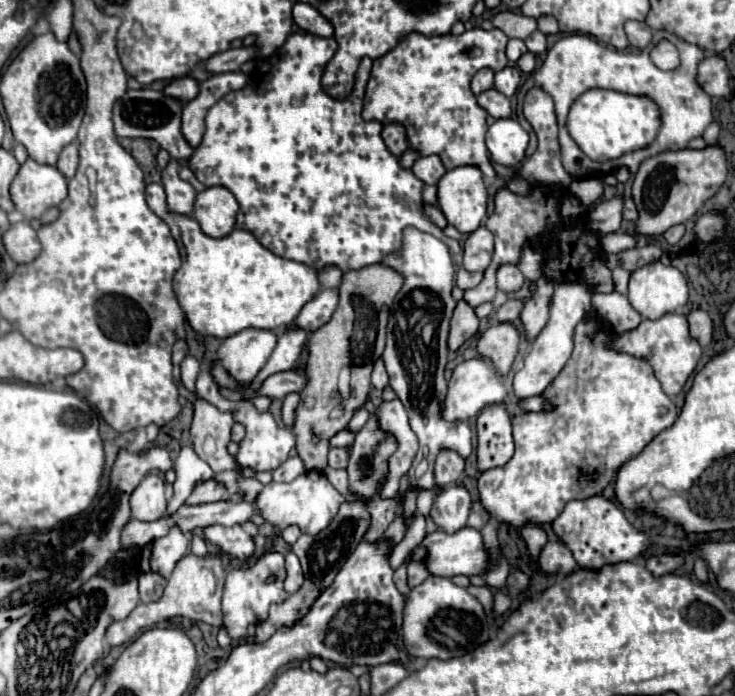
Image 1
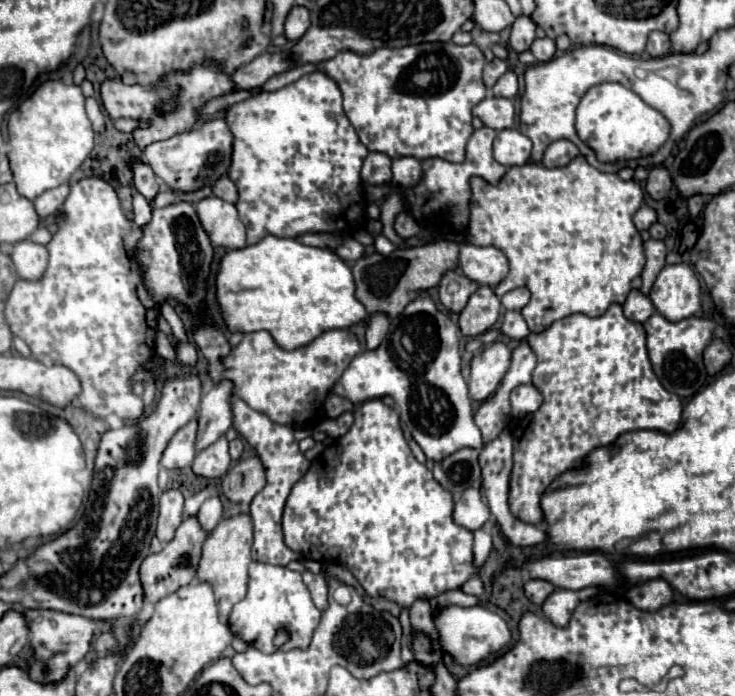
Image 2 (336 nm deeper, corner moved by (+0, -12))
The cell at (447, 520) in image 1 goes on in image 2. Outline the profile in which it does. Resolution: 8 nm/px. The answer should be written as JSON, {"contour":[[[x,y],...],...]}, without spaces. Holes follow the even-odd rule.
{"contour":[[[467,488],[457,500],[455,500],[455,510],[453,510],[453,520],[455,524],[467,528],[467,530],[477,530],[489,520],[491,512],[487,504],[481,500],[481,492],[475,488]]]}

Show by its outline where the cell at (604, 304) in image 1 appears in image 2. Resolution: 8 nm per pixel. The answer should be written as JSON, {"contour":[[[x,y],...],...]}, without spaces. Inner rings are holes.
{"contour":[[[631,290],[623,304],[623,312],[631,322],[643,324],[649,320],[649,316],[655,312],[655,308],[647,296],[643,296],[639,290]]]}

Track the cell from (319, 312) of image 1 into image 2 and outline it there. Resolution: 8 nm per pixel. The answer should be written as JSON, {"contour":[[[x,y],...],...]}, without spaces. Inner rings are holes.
{"contour":[[[327,330],[311,344],[295,350],[279,348],[267,332],[253,332],[245,334],[239,346],[225,358],[225,376],[233,380],[235,394],[243,402],[267,414],[273,422],[293,428],[313,428],[325,418],[323,402],[329,388],[359,352],[359,342],[347,330]]]}

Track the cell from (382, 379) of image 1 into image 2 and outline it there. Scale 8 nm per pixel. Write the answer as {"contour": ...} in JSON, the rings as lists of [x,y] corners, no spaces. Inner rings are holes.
{"contour":[[[373,314],[369,318],[367,334],[365,334],[367,350],[375,350],[383,342],[383,338],[387,334],[387,328],[389,328],[389,318],[385,314]]]}

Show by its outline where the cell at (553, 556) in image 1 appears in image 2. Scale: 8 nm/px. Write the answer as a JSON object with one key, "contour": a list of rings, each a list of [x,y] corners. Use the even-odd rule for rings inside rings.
{"contour":[[[555,588],[547,600],[543,602],[543,614],[553,620],[553,624],[557,626],[567,626],[571,620],[573,610],[577,608],[577,604],[581,600],[587,600],[589,596],[595,596],[599,590],[597,588],[583,588],[577,592],[571,590],[563,590],[563,588]]]}

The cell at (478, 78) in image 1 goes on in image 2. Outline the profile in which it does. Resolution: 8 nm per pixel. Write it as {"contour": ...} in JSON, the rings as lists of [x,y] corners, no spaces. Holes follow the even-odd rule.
{"contour":[[[495,58],[495,60],[487,62],[485,70],[483,70],[483,82],[485,82],[485,86],[491,88],[505,72],[507,72],[507,66],[505,66],[505,62],[501,58]]]}

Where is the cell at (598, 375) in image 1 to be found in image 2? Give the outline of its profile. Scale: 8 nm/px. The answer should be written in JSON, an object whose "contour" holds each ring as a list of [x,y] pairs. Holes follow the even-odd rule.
{"contour":[[[613,304],[603,316],[591,318],[585,314],[571,314],[553,322],[543,332],[531,332],[527,342],[537,354],[537,368],[533,372],[533,384],[543,394],[543,404],[537,412],[521,420],[521,428],[513,436],[513,470],[509,476],[509,510],[521,522],[541,526],[545,524],[541,496],[553,480],[569,470],[577,470],[585,464],[585,458],[601,446],[613,444],[621,434],[633,430],[659,430],[675,432],[681,420],[681,400],[669,394],[657,380],[647,348],[645,330],[641,324],[633,324],[623,316],[623,308]]]}

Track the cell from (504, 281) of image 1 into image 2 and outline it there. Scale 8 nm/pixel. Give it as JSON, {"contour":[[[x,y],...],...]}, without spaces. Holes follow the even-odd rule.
{"contour":[[[515,288],[501,298],[501,304],[507,310],[521,310],[529,302],[529,298],[531,298],[531,292],[527,288]]]}

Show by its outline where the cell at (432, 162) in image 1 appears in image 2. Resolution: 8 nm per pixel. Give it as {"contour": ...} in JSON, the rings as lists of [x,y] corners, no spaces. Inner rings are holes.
{"contour":[[[405,156],[393,160],[393,184],[397,188],[413,188],[421,182],[423,168],[417,158]]]}

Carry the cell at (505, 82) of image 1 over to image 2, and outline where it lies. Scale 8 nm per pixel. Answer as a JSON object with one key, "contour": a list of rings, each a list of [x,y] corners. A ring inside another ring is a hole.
{"contour":[[[505,72],[505,76],[501,76],[501,80],[497,80],[497,84],[491,88],[493,96],[503,96],[503,98],[515,98],[517,94],[517,76],[513,72]]]}

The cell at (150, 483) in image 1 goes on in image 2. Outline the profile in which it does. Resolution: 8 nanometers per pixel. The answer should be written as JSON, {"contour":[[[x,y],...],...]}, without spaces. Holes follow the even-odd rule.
{"contour":[[[167,490],[161,496],[159,502],[159,524],[155,536],[161,542],[169,542],[177,530],[177,526],[183,522],[183,496],[179,490]]]}

